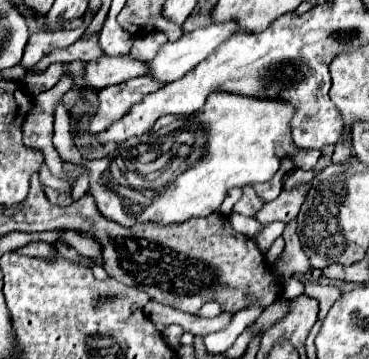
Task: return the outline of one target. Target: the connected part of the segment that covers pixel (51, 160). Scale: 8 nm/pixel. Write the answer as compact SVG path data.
M63 74L61 80L51 90L45 90L35 96L35 106L23 124L23 142L29 148L39 148L45 156L45 164L51 170L51 174L67 178L69 184L73 186L75 180L63 168L63 160L53 146L53 106L71 88L73 88L73 76Z

